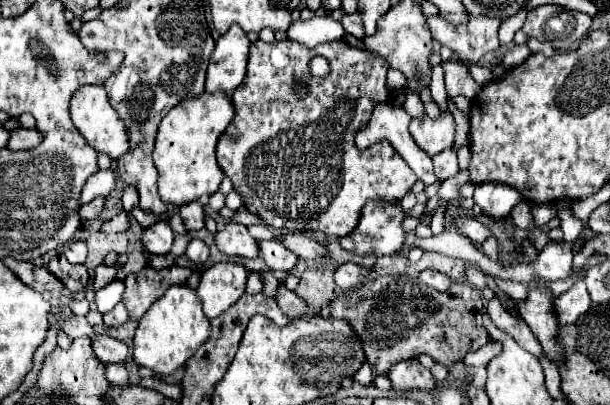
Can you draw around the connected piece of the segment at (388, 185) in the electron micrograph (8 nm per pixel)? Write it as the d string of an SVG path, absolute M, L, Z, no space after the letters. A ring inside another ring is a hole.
M291 39L275 43L255 41L251 45L245 83L235 89L231 97L237 115L217 143L217 161L223 173L233 181L243 205L275 229L321 231L325 235L343 237L355 229L367 201L399 201L405 197L417 179L401 155L385 141L373 143L365 151L355 147L355 135L369 123L375 105L391 101L391 89L385 77L387 69L389 63L383 57L351 47L343 43L343 39L321 43L313 49ZM317 55L329 61L329 75L321 79L313 77L309 71L309 61ZM297 77L309 83L309 95L303 99L293 91L293 79Z

